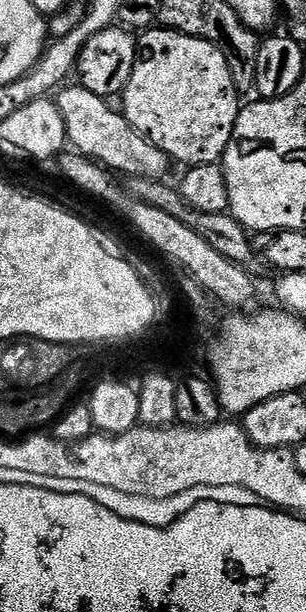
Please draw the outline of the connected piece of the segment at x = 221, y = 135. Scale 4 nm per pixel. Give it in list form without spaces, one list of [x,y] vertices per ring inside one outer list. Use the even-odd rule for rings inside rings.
[[[164,27],[144,30],[140,34],[139,45],[135,71],[131,71],[131,79],[123,94],[125,118],[134,131],[159,147],[159,151],[163,151],[174,162],[182,161],[182,166],[218,164],[225,156],[237,114],[243,108],[242,98],[227,67],[227,59],[223,59],[223,51],[219,51],[210,41],[188,37]]]

